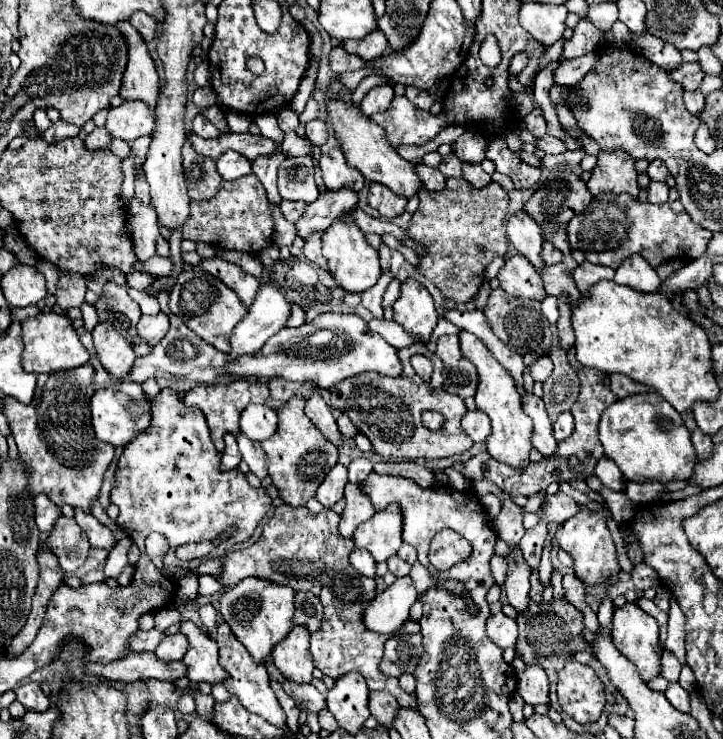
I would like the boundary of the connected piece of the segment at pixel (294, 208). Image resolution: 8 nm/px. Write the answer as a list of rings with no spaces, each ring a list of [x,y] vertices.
[[[286,199],[280,201],[280,211],[284,213],[284,217],[286,217],[290,223],[298,221],[298,217],[302,215],[302,209],[304,209],[304,207],[306,207],[306,203],[302,203],[302,201],[286,201]]]

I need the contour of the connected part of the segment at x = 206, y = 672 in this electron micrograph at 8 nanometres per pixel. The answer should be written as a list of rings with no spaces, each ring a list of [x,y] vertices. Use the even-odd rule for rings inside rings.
[[[184,621],[182,633],[188,637],[188,651],[182,659],[186,677],[194,683],[224,683],[230,675],[218,663],[218,649],[214,641],[194,623]]]

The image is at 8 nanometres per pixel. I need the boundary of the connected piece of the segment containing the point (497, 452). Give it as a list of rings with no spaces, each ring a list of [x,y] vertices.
[[[462,331],[460,333],[460,341],[462,341],[462,351],[466,353],[466,357],[476,365],[478,375],[480,375],[480,383],[478,383],[478,391],[476,391],[476,407],[480,411],[484,411],[490,417],[492,423],[492,435],[486,439],[488,445],[488,453],[500,461],[506,463],[514,469],[524,469],[530,465],[530,437],[532,437],[532,421],[530,417],[522,411],[522,403],[520,403],[520,395],[516,391],[514,379],[510,377],[510,373],[492,357],[492,353],[482,345],[482,341],[468,333]]]

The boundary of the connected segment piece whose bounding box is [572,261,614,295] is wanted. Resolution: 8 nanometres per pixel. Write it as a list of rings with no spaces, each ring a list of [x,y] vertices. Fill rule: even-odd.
[[[584,261],[582,265],[578,265],[574,271],[574,281],[576,281],[576,287],[582,295],[588,293],[588,287],[602,281],[602,279],[614,279],[614,269],[610,267],[602,267],[602,265],[594,265],[590,261]]]

